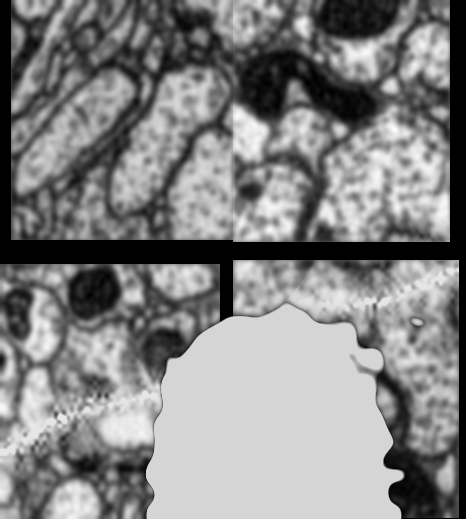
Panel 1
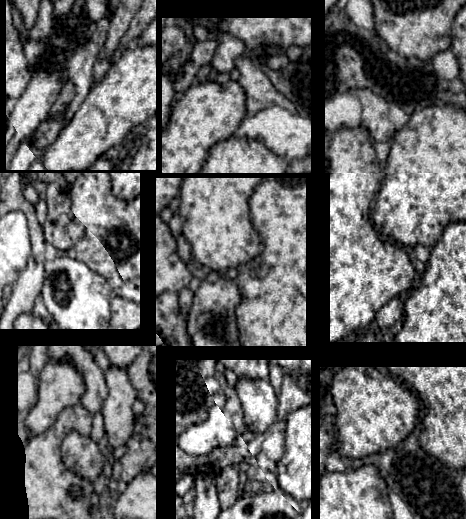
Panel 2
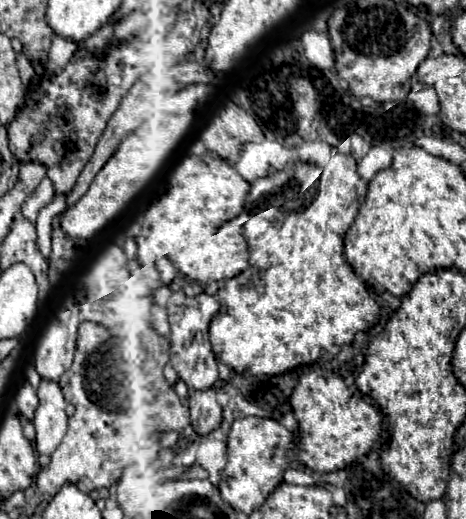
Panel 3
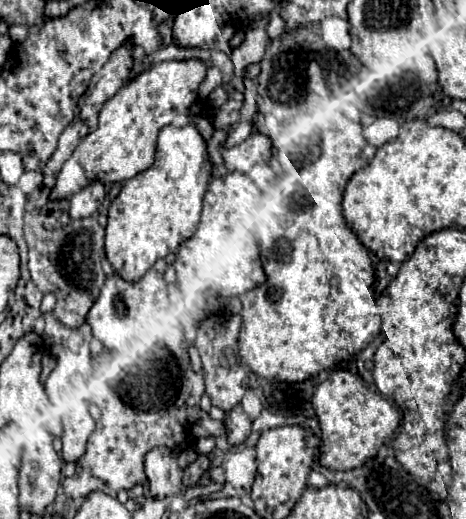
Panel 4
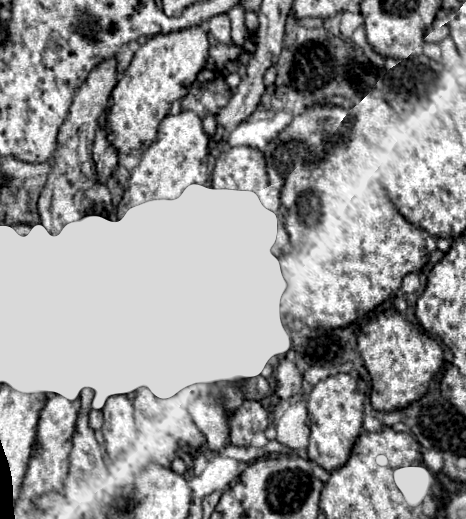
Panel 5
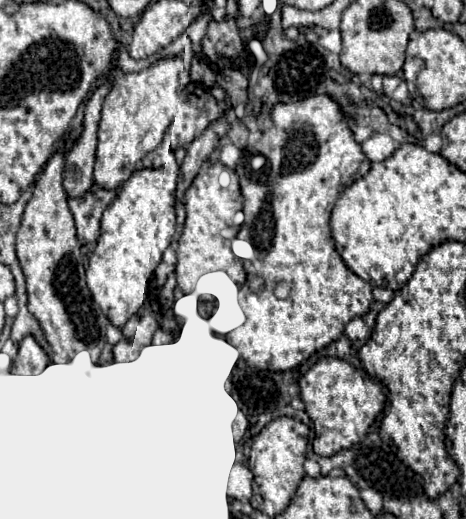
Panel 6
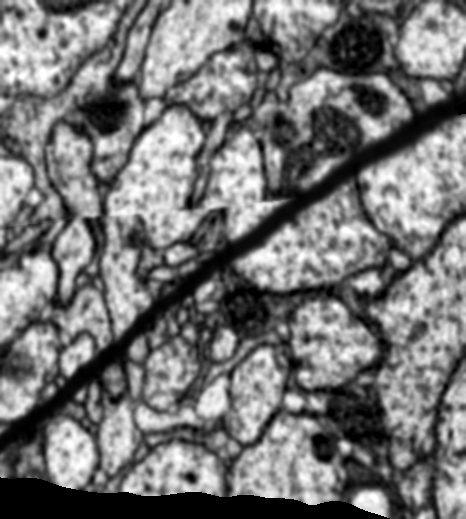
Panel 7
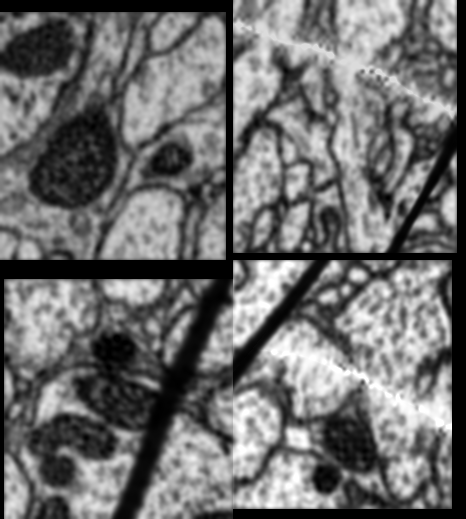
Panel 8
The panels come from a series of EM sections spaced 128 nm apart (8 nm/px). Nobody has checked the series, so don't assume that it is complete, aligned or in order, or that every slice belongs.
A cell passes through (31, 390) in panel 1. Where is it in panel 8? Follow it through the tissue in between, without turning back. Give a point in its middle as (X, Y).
(291, 234)

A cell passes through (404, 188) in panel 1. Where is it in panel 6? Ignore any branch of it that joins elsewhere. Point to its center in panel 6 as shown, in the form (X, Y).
(384, 225)

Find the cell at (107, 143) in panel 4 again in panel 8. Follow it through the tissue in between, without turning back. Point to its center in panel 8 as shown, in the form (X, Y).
(170, 85)

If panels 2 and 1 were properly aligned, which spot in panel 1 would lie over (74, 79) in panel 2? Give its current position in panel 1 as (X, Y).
(54, 89)

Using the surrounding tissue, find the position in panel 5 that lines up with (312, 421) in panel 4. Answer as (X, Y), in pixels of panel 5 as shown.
(360, 367)

